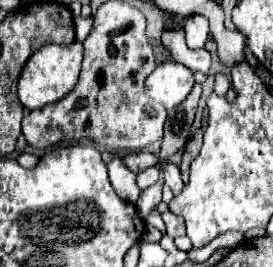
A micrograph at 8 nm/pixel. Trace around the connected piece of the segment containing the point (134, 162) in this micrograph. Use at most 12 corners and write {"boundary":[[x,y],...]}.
{"boundary":[[130,153],[122,157],[126,167],[140,173],[158,163],[152,153]]}

